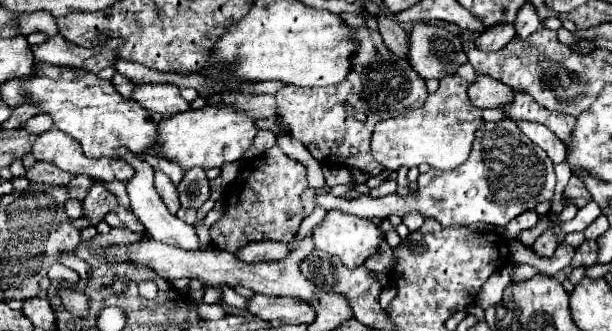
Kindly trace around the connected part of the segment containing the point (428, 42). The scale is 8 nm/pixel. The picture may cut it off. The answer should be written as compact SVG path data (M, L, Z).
M414 23L408 31L408 63L422 79L442 79L468 63L462 41L448 29Z

